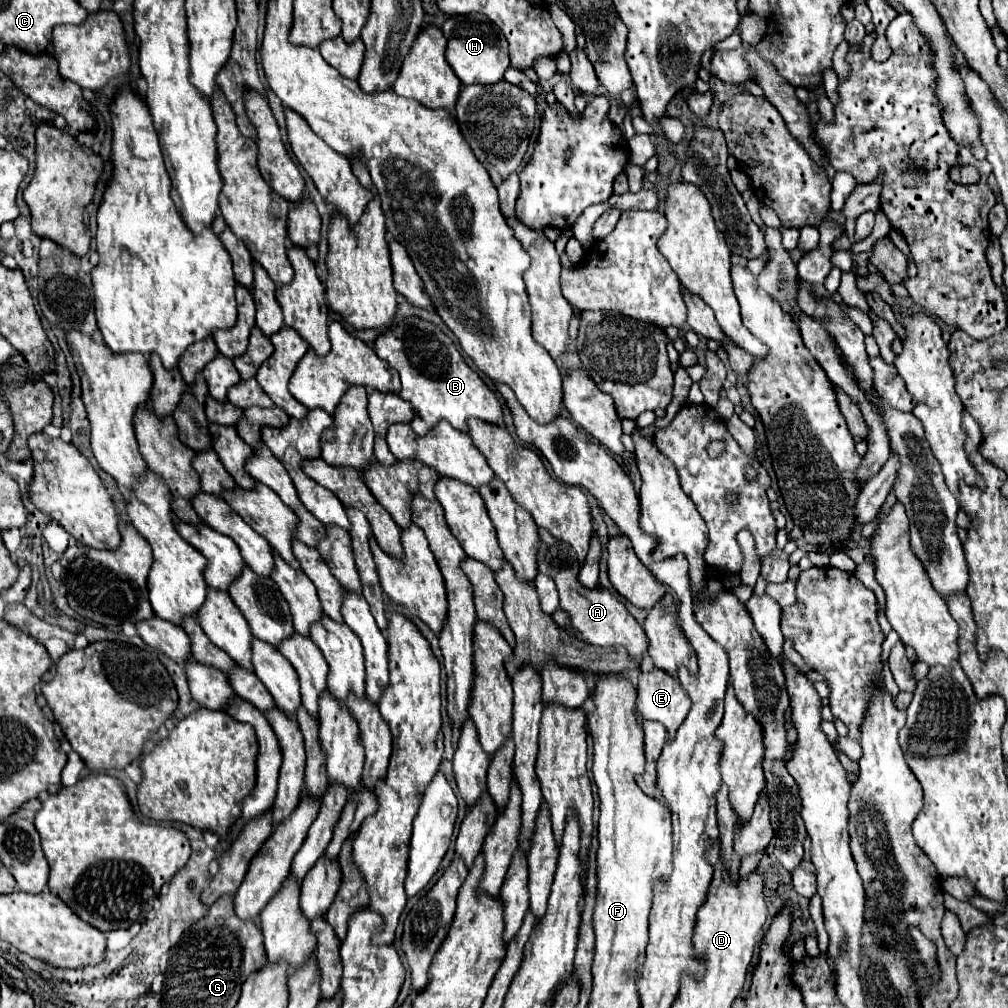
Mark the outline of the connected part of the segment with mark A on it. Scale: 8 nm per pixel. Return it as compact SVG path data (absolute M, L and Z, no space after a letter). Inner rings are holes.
M539 530L541 536L541 546L539 546L539 572L547 574L555 580L557 592L561 598L561 608L571 616L575 632L581 634L581 638L591 644L591 646L623 646L629 656L635 662L641 662L649 650L649 640L643 632L643 628L637 624L637 620L629 614L629 610L619 602L615 596L611 596L609 590L605 588L595 588L587 590L579 584L577 574L579 574L579 562L571 546L565 542L559 542L545 530Z

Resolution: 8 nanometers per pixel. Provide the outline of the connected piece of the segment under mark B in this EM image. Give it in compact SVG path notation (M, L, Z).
M405 318L395 328L387 330L375 340L375 352L401 376L401 398L411 402L415 418L411 428L425 436L441 420L447 420L453 428L467 434L467 420L479 418L485 422L501 424L503 408L497 396L487 384L465 364L463 356L455 348L449 336L445 336L435 324L421 318Z

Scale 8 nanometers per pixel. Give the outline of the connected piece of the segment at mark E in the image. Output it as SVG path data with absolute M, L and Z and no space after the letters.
M651 670L651 672L641 672L639 674L639 686L637 686L637 712L641 714L643 720L657 720L665 726L667 730L667 742L675 738L677 728L685 720L689 712L689 698L685 690L681 688L677 678L667 678L661 670Z

